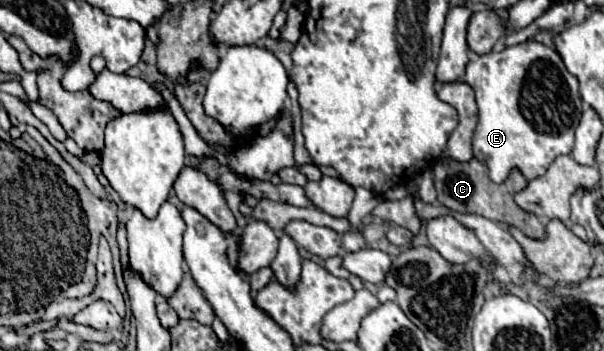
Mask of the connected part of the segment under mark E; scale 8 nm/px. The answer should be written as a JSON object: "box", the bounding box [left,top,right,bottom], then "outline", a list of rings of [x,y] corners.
{"box":[462,41,582,183],"outline":[[[538,41],[506,47],[504,51],[490,51],[486,55],[472,57],[472,61],[466,65],[466,75],[462,81],[474,89],[478,105],[478,125],[472,137],[472,151],[474,157],[488,167],[488,177],[494,183],[504,183],[514,169],[518,169],[528,181],[538,179],[544,175],[544,171],[548,171],[554,157],[570,155],[574,147],[574,129],[582,115],[582,99],[578,101],[576,77],[568,73],[556,51]]]}

